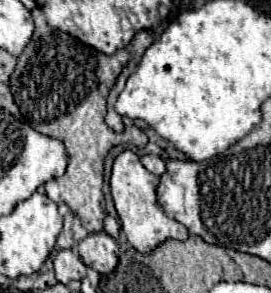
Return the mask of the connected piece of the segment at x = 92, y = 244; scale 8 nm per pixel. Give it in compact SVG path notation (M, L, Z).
M106 232L90 234L78 244L78 254L88 268L110 274L118 264L118 242Z

